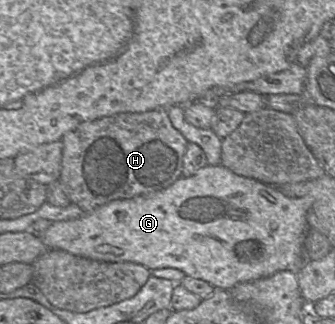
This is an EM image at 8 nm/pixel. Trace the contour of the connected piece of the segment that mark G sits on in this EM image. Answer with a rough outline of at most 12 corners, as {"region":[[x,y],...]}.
{"region":[[223,165],[52,222],[49,249],[228,290],[297,273],[312,196]]}

